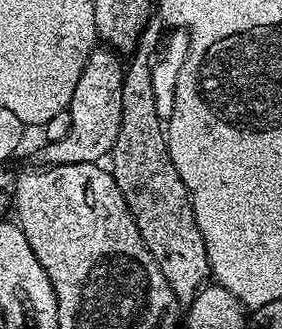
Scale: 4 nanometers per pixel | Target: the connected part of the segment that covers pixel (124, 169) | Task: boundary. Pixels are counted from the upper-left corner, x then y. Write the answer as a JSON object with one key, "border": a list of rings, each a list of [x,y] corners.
{"border":[[[151,19],[147,22],[138,37],[138,44],[129,54],[130,62],[125,62],[120,91],[120,135],[116,135],[112,150],[112,172],[136,227],[145,236],[150,254],[158,260],[164,279],[168,279],[179,302],[189,303],[211,280],[212,272],[204,235],[196,223],[190,202],[190,190],[172,163],[164,132],[164,117],[158,114],[158,93],[154,90],[154,65],[150,62],[150,56],[154,53],[153,45],[157,43],[162,29],[164,25],[161,20]]]}

